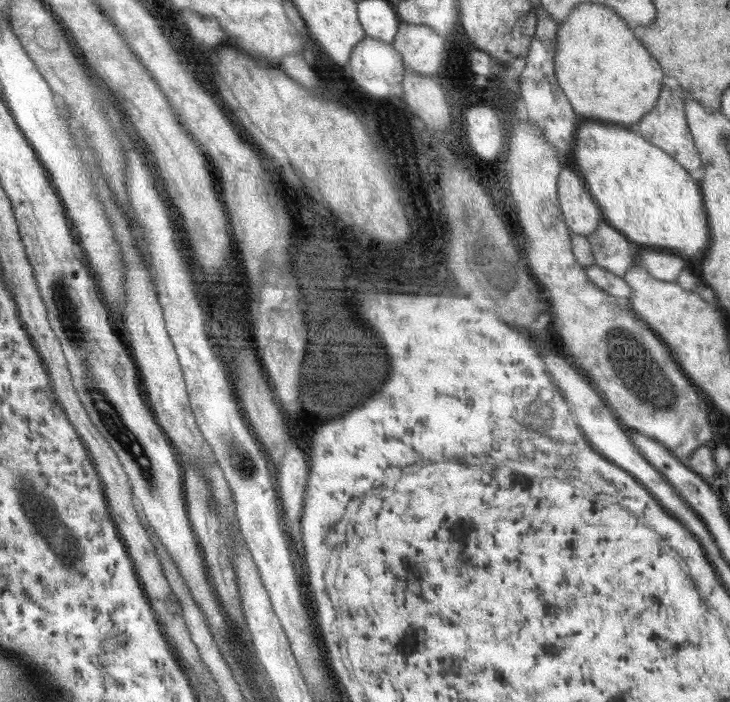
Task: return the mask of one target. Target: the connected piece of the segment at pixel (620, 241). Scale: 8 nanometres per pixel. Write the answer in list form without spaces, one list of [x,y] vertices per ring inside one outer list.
[[[605,221],[587,239],[596,256],[596,264],[616,276],[623,277],[630,268],[640,264],[638,246]]]

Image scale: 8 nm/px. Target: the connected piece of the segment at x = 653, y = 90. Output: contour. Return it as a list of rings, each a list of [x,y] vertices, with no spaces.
[[[593,2],[577,5],[557,28],[557,81],[584,118],[634,128],[656,106],[664,72],[613,8]]]

